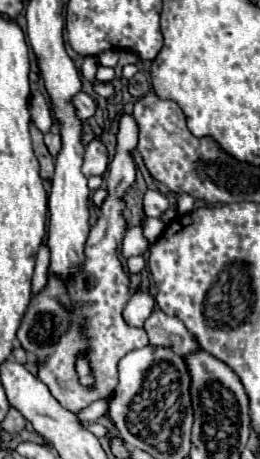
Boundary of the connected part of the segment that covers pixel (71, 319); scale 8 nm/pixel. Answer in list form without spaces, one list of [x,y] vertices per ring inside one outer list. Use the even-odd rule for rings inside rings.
[[[122,114],[118,122],[116,148],[114,158],[108,166],[108,198],[102,204],[102,212],[98,216],[98,224],[90,230],[86,242],[86,266],[80,270],[72,288],[64,288],[58,278],[48,278],[46,288],[30,300],[30,306],[22,318],[18,340],[22,348],[38,358],[38,376],[50,388],[52,396],[70,412],[78,412],[94,400],[106,398],[114,392],[118,384],[116,364],[130,350],[148,346],[148,336],[142,328],[130,328],[122,320],[122,310],[130,298],[128,292],[128,274],[124,274],[122,262],[116,254],[118,242],[126,232],[126,222],[122,218],[124,210],[124,194],[128,186],[134,182],[134,160],[132,150],[138,144],[138,122],[132,114]],[[88,320],[86,332],[80,330],[82,322]],[[92,350],[90,364],[96,374],[96,386],[92,390],[82,388],[78,384],[78,376],[74,370],[74,358],[78,352]]]

